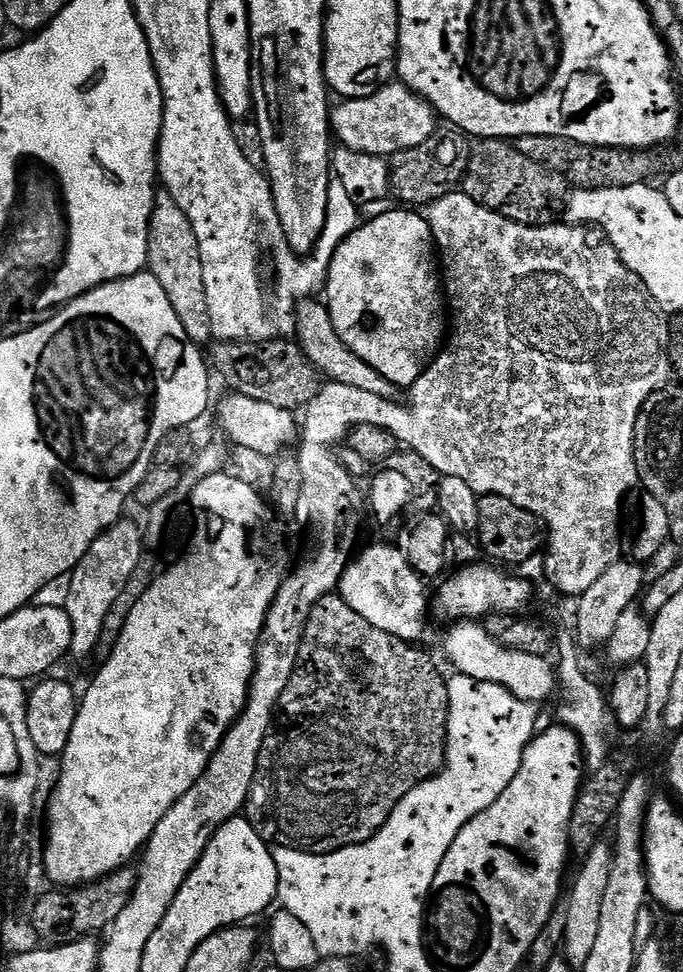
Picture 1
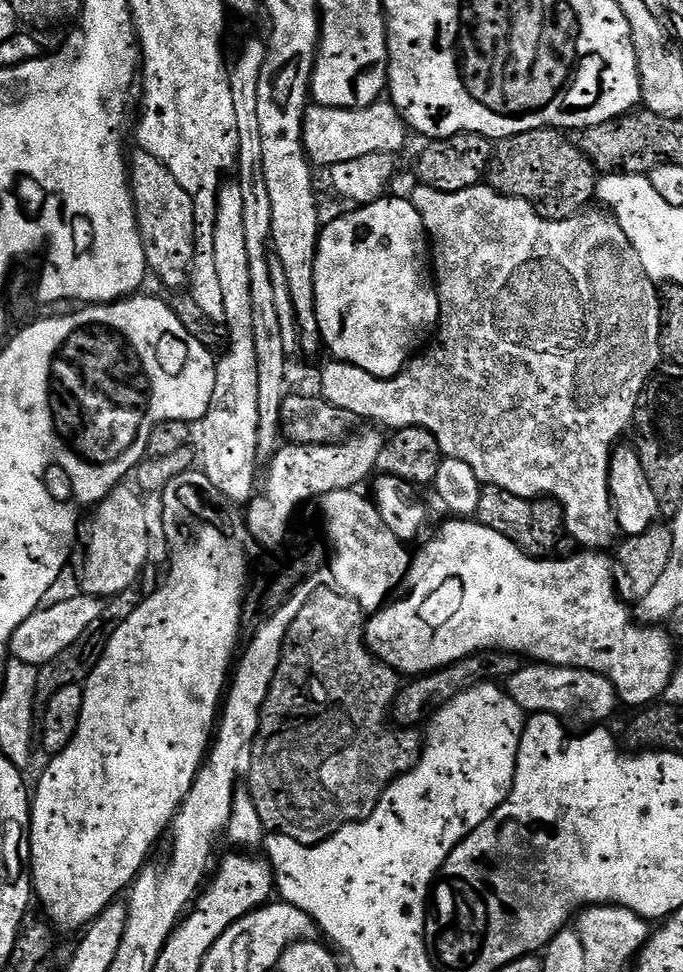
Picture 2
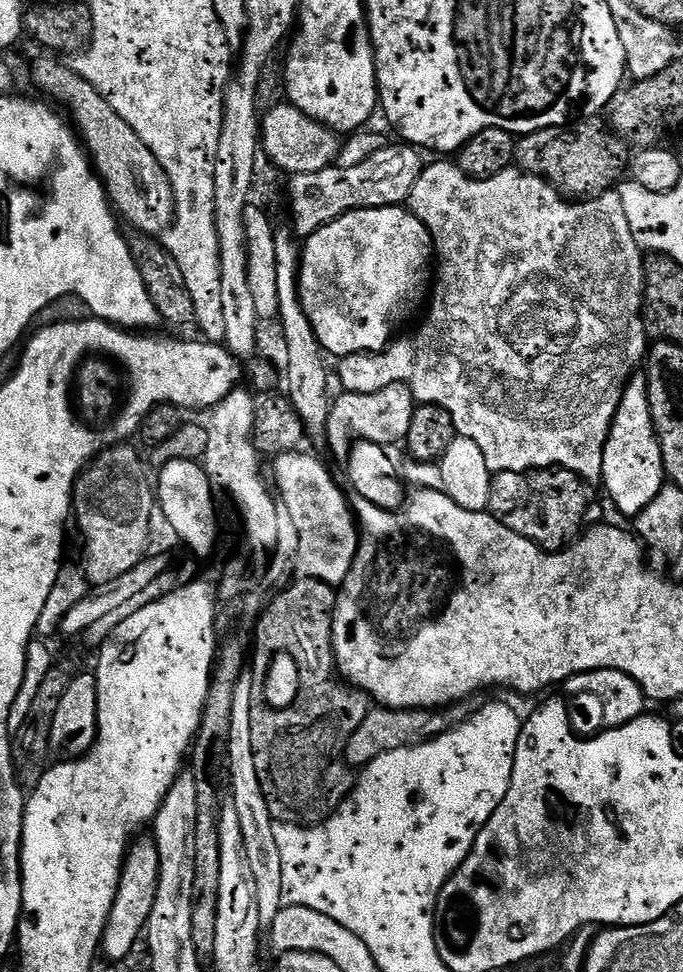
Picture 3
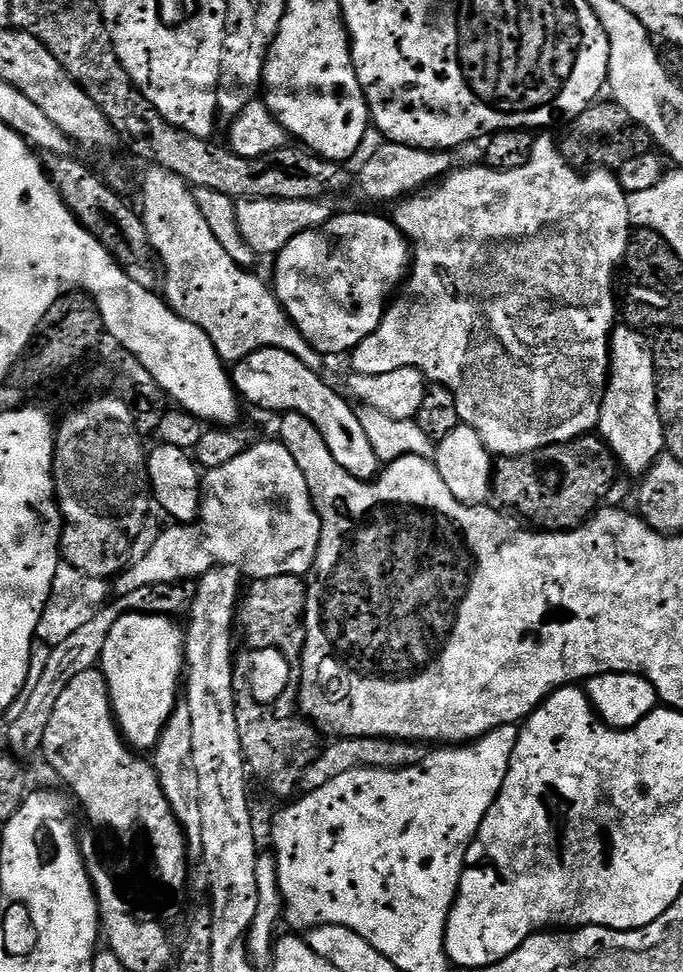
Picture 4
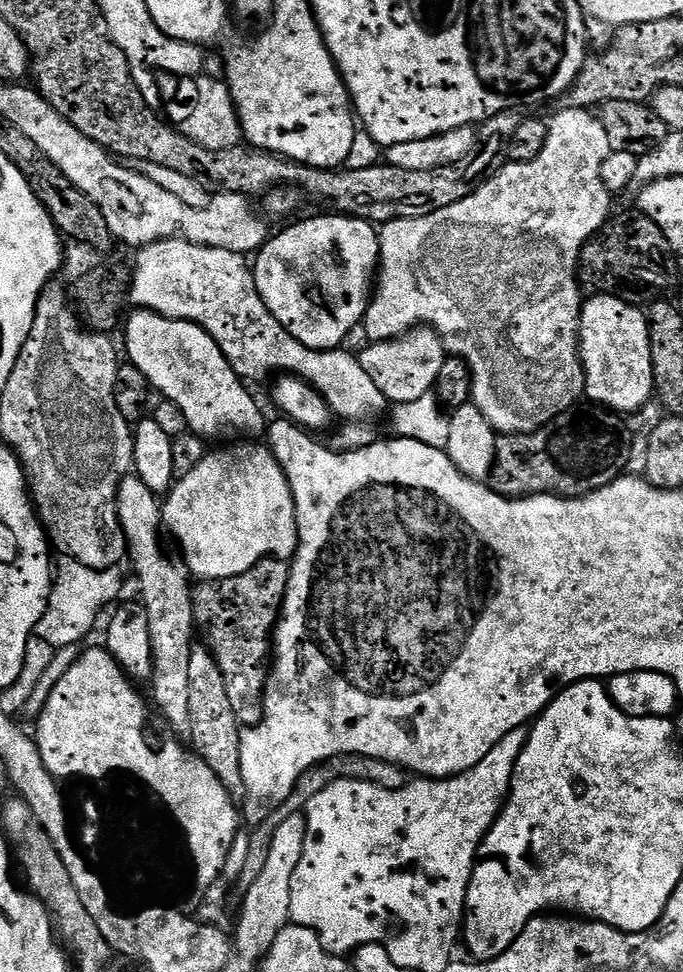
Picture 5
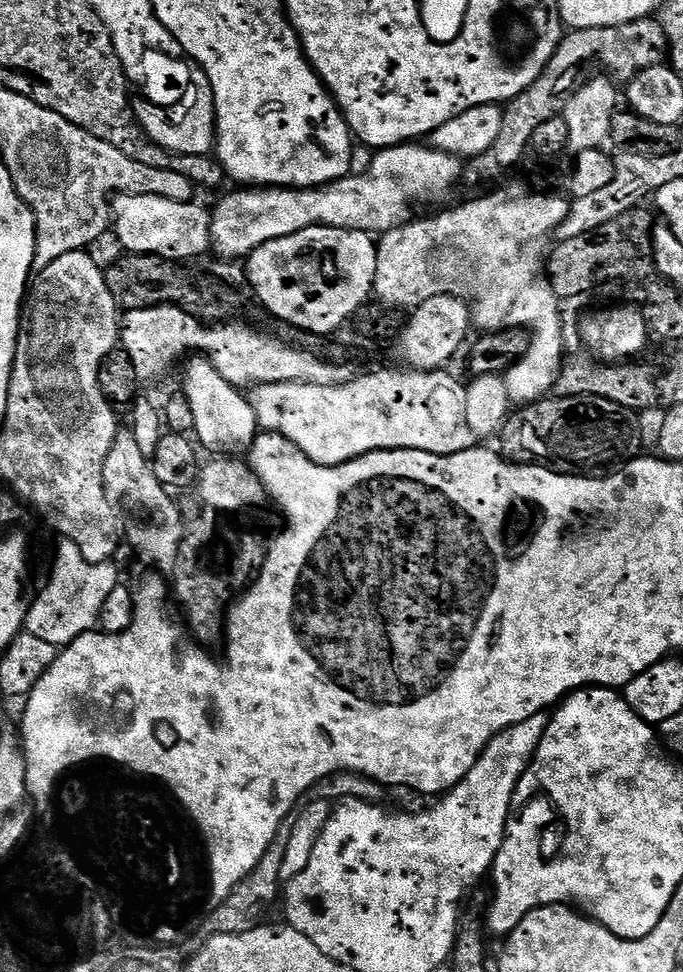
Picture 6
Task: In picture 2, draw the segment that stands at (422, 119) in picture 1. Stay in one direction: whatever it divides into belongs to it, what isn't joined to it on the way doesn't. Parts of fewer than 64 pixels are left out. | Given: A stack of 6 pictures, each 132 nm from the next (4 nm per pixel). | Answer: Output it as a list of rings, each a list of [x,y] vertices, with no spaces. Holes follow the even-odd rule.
[[[312,102],[304,111],[304,153],[317,169],[329,170],[338,163],[351,162],[368,154],[399,153],[407,136],[410,129],[391,102],[377,102],[365,108],[335,108]]]

